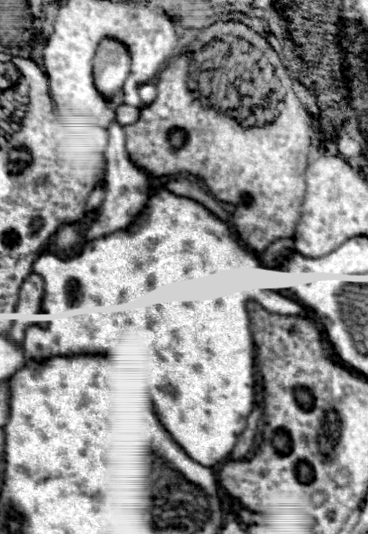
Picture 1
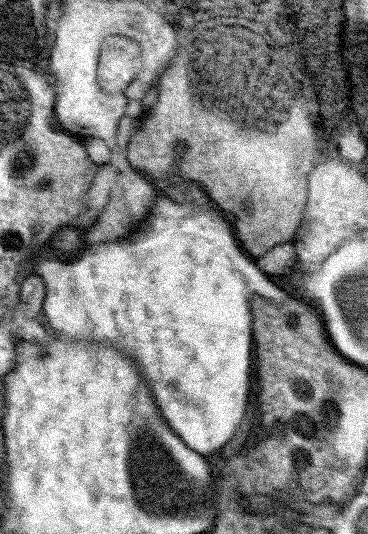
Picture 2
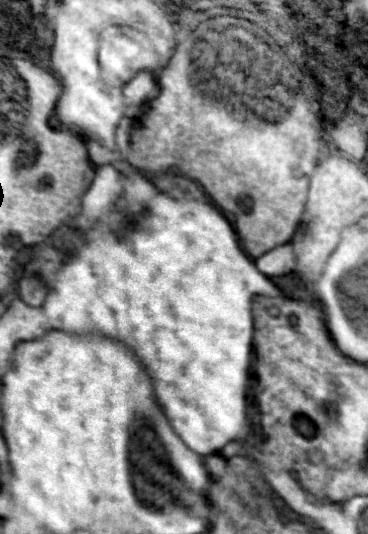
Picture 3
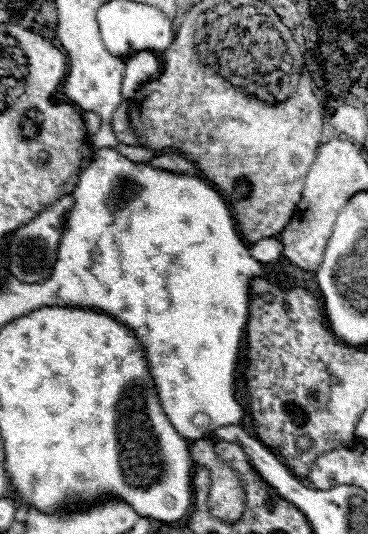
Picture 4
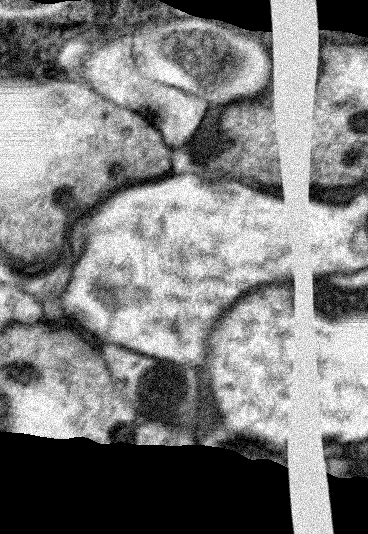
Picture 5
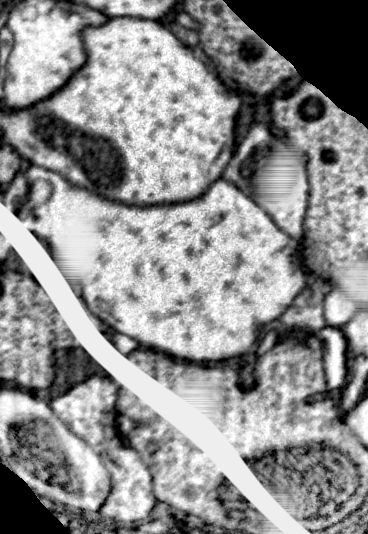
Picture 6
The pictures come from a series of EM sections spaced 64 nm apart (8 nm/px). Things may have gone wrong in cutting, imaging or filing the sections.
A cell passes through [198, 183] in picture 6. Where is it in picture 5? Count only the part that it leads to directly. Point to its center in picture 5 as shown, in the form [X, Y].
[326, 360]

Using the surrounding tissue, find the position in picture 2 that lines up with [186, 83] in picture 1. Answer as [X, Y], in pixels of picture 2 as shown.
[188, 94]

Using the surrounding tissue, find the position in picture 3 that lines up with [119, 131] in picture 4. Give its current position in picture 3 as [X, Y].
[119, 151]

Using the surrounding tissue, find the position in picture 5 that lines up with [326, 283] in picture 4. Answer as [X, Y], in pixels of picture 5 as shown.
[218, 99]

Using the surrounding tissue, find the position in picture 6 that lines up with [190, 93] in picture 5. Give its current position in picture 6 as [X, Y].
[65, 420]

